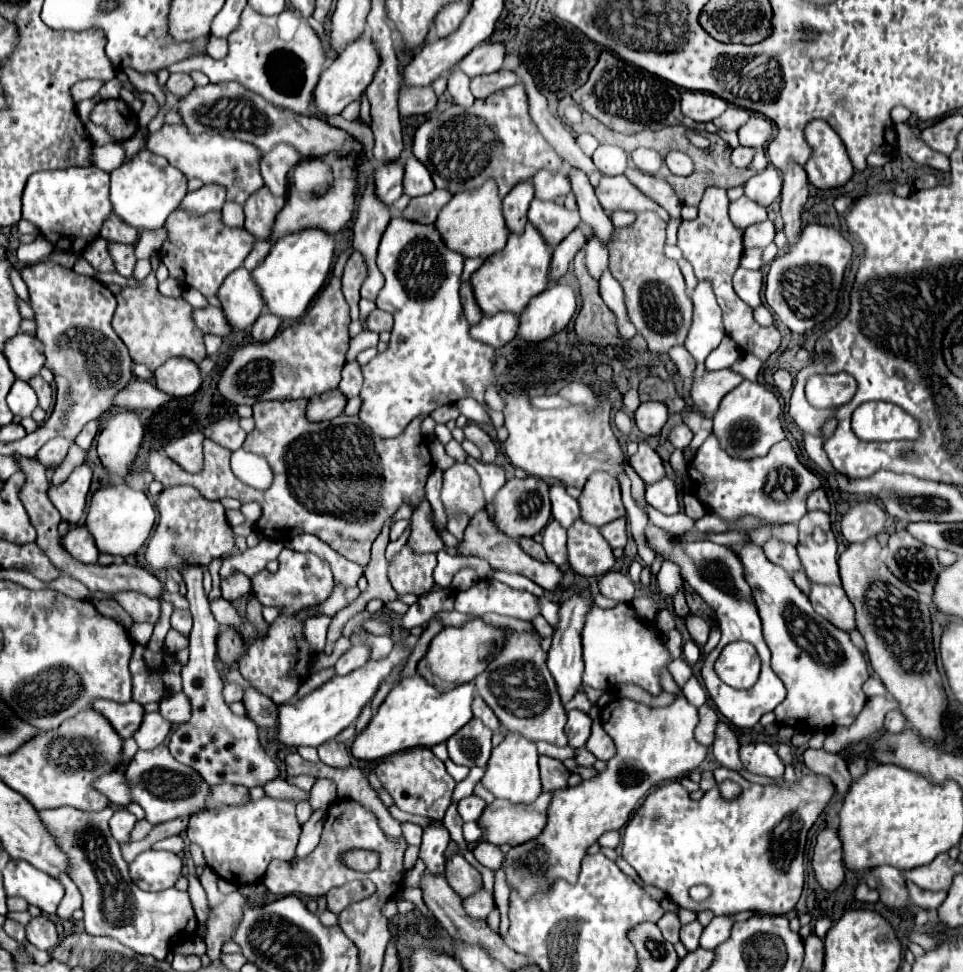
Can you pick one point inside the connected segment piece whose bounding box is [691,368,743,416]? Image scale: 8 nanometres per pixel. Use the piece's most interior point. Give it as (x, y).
(707, 392)

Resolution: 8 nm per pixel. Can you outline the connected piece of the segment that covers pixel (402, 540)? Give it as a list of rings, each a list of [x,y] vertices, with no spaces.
[[[409,521],[407,528],[402,533],[402,535],[396,541],[389,542],[387,545],[385,557],[388,562],[390,562],[393,557],[402,549],[402,547],[406,545],[411,532],[410,524],[411,522]]]

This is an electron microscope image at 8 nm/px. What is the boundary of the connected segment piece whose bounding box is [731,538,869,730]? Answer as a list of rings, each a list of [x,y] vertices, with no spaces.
[[[745,538],[743,544],[733,544],[731,550],[739,556],[739,560],[743,564],[745,580],[751,586],[753,598],[757,602],[757,610],[759,610],[759,616],[763,622],[763,636],[773,654],[771,666],[787,688],[785,700],[775,708],[777,722],[779,724],[783,722],[785,726],[791,726],[795,730],[801,730],[801,728],[829,730],[831,726],[853,724],[857,714],[863,710],[863,702],[867,700],[861,686],[869,678],[869,672],[867,672],[867,660],[863,658],[861,650],[851,642],[847,632],[833,628],[833,624],[829,624],[823,616],[817,616],[817,612],[813,612],[809,598],[793,584],[791,576],[783,568],[779,568],[777,564],[773,564],[765,558],[761,546],[751,544]]]

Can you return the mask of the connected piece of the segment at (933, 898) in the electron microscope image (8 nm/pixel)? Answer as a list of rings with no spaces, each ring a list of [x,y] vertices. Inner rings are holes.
[[[907,880],[907,888],[909,888],[909,896],[911,896],[911,902],[915,906],[921,906],[925,910],[935,910],[941,906],[941,902],[947,898],[947,892],[931,892],[931,890],[921,890],[917,888],[913,882]]]

